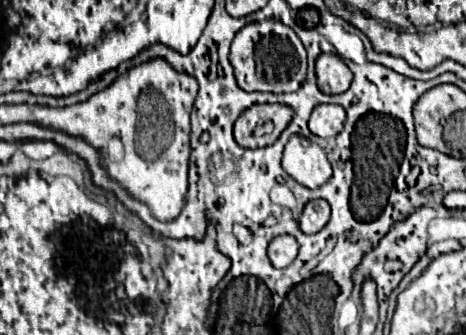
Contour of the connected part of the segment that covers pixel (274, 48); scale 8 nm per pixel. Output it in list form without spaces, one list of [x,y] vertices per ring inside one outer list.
[[[266,19],[262,23],[250,23],[236,33],[230,45],[230,65],[238,87],[244,91],[292,93],[306,77],[306,49],[298,35],[282,21]]]

